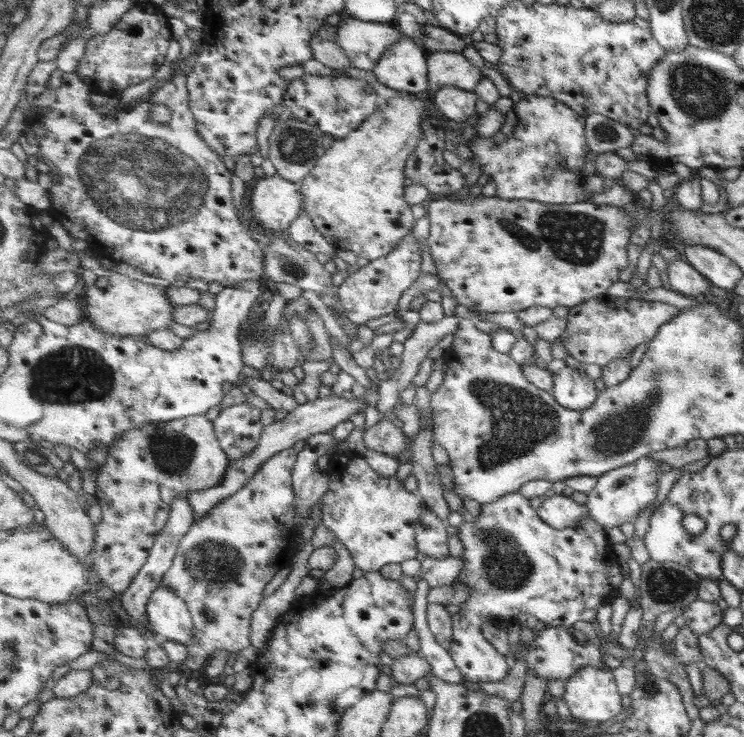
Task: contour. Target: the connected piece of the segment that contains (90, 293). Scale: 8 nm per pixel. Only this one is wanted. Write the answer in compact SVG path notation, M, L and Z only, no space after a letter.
M112 272L109 277L101 276L99 281L91 287L85 286L84 299L87 302L84 317L89 318L97 328L102 328L104 332L112 336L146 337L155 330L174 324L175 312L179 310L178 306L172 303L167 288L132 279L116 272Z

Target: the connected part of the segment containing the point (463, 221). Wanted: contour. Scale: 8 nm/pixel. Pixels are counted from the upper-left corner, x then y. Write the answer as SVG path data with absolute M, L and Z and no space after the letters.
M469 194L465 197L444 196L431 199L428 203L429 218L431 220L429 243L433 260L439 270L441 278L454 291L459 303L471 309L471 313L485 312L512 312L518 314L522 310L544 306L546 308L558 308L558 306L569 307L572 310L576 306L587 303L587 300L596 299L606 295L608 290L619 281L620 270L628 268L628 246L634 236L637 227L637 216L627 212L622 207L609 204L594 204L592 202L579 202L574 204L548 204L537 200L508 200L500 195L472 197Z

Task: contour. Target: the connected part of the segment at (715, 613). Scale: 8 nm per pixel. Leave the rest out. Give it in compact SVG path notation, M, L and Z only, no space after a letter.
M696 599L684 609L686 626L694 633L694 636L706 634L722 623L723 610L717 602L708 602Z

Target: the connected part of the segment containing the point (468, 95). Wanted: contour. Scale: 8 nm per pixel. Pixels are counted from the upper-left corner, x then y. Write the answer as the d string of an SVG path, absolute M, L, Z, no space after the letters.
M454 86L443 87L442 90L435 92L432 97L435 100L436 108L444 116L458 122L470 120L477 113L476 104L480 100L476 92Z

